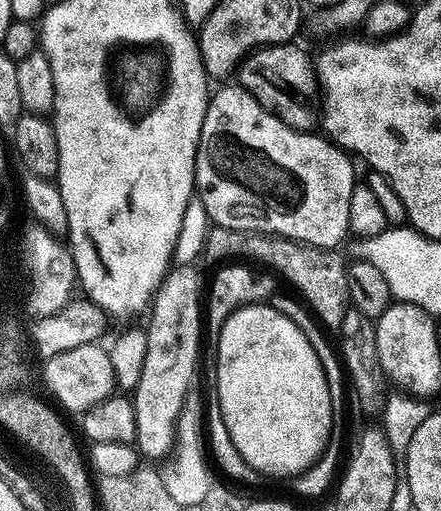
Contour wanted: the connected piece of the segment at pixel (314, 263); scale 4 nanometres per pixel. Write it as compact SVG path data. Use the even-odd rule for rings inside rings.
M213 225L208 230L203 250L204 259L217 261L216 263L225 263L230 259L248 259L250 262L258 261L253 262L258 266L266 265L261 266L266 270L274 269L269 271L278 278L286 277L298 289L296 292L300 300L312 310L316 320L322 326L330 325L333 331L340 330L341 314L349 305L349 270L346 258L341 258L339 254L337 249L320 249L314 245L306 245L303 241L293 241L289 237L278 237L272 233L252 233L246 229L228 229L222 225Z

